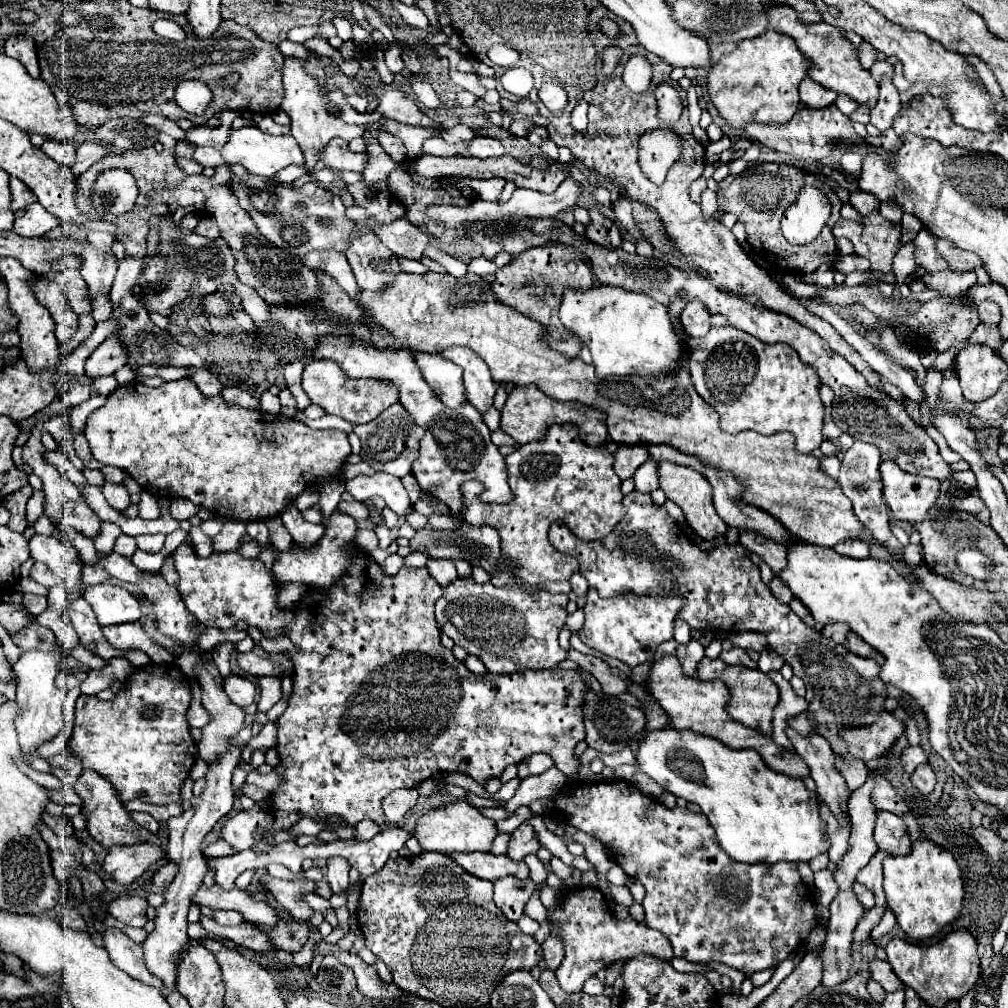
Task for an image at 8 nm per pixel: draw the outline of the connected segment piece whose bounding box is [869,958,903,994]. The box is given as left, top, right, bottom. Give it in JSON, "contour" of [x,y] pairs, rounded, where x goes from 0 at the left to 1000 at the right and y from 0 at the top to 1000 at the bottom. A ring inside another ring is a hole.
{"contour":[[[870,950],[864,952],[862,954],[862,964],[864,964],[864,970],[878,980],[880,986],[888,984],[888,982],[892,982],[896,978],[894,972],[886,966],[886,962],[884,962],[884,958],[882,958],[880,952],[870,952]]]}

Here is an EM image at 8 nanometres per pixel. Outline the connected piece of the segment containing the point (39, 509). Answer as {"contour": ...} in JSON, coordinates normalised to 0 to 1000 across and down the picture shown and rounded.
{"contour":[[[35,486],[27,498],[27,520],[33,522],[41,514],[41,510],[43,510],[43,490]]]}

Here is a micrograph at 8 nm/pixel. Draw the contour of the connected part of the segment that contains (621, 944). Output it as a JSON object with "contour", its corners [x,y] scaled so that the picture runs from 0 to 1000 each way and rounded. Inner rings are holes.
{"contour":[[[592,881],[564,885],[555,901],[543,905],[543,911],[557,921],[561,935],[561,952],[551,962],[553,972],[561,984],[576,984],[580,972],[588,970],[594,962],[606,958],[612,952],[622,952],[632,946],[648,946],[658,952],[668,950],[664,933],[656,925],[644,923],[642,919],[632,917],[626,911],[612,913],[600,889]]]}

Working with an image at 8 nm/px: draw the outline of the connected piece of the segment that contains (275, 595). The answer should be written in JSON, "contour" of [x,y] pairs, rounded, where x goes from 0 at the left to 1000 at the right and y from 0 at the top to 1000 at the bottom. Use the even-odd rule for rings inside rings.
{"contour":[[[182,538],[176,546],[174,546],[174,565],[176,565],[176,569],[178,569],[178,573],[180,573],[180,577],[178,577],[178,589],[180,589],[180,593],[182,593],[182,597],[184,597],[184,603],[197,615],[197,617],[201,617],[203,621],[213,621],[213,623],[219,623],[219,625],[225,625],[225,623],[229,623],[233,617],[237,617],[237,615],[243,615],[247,621],[255,621],[261,629],[263,629],[263,633],[279,633],[279,631],[283,631],[283,633],[287,633],[291,639],[293,639],[293,643],[295,643],[295,647],[293,649],[289,649],[289,655],[291,655],[291,669],[289,669],[289,675],[291,675],[291,685],[289,685],[289,690],[287,690],[287,694],[285,694],[285,704],[277,710],[277,714],[273,716],[275,718],[275,728],[277,728],[277,736],[275,736],[275,746],[277,746],[277,750],[279,750],[279,756],[275,758],[275,768],[281,772],[281,776],[279,776],[279,780],[277,782],[273,782],[271,784],[271,788],[269,788],[269,808],[271,808],[271,825],[265,825],[265,823],[253,823],[253,827],[251,827],[251,831],[253,831],[253,837],[249,839],[251,841],[251,845],[267,845],[267,843],[271,843],[271,837],[267,837],[267,835],[261,835],[261,833],[265,833],[265,831],[271,831],[273,829],[273,825],[279,825],[279,823],[289,823],[291,821],[291,817],[293,815],[297,815],[297,812],[301,812],[301,810],[314,810],[314,812],[322,812],[322,810],[326,810],[326,808],[336,808],[336,810],[340,810],[342,813],[344,813],[344,817],[346,819],[352,819],[354,815],[358,815],[358,813],[362,813],[362,812],[368,812],[370,815],[374,815],[374,817],[382,817],[384,813],[382,813],[382,808],[380,808],[380,804],[378,804],[378,796],[380,796],[380,792],[384,790],[384,788],[388,788],[390,784],[394,784],[394,782],[412,782],[412,780],[416,780],[420,774],[424,774],[424,772],[428,772],[428,770],[434,770],[434,768],[439,768],[439,766],[457,766],[457,768],[463,768],[463,770],[467,770],[471,776],[475,776],[477,780],[483,776],[483,774],[487,774],[487,772],[497,772],[497,768],[499,768],[499,764],[503,762],[503,760],[507,760],[507,758],[515,758],[517,754],[521,754],[521,752],[525,752],[527,748],[531,748],[531,746],[537,746],[537,748],[543,748],[543,750],[547,750],[549,752],[549,756],[551,756],[551,760],[561,768],[561,770],[566,770],[566,772],[570,772],[572,770],[572,762],[574,762],[574,754],[568,750],[568,742],[580,732],[580,722],[578,722],[578,690],[580,690],[580,683],[584,681],[584,677],[580,677],[576,671],[574,671],[574,667],[564,667],[564,665],[557,665],[557,663],[549,663],[549,665],[519,665],[519,667],[509,667],[509,669],[479,669],[479,671],[473,671],[473,669],[469,669],[469,667],[465,667],[463,663],[461,663],[461,659],[459,657],[455,657],[455,655],[451,655],[451,651],[449,651],[449,647],[447,645],[443,645],[439,639],[438,639],[438,627],[436,627],[436,621],[434,621],[434,617],[432,617],[432,611],[430,611],[430,601],[432,601],[432,597],[438,593],[438,589],[439,589],[439,583],[428,573],[428,569],[422,565],[422,563],[398,563],[392,571],[384,571],[384,569],[380,569],[380,565],[378,565],[378,562],[368,554],[368,552],[364,552],[364,550],[358,550],[358,548],[354,548],[354,546],[348,546],[348,548],[352,548],[350,550],[350,554],[348,554],[348,560],[344,562],[344,565],[340,567],[340,571],[338,573],[334,573],[332,575],[332,579],[328,581],[328,583],[324,583],[324,585],[314,585],[314,583],[307,583],[305,587],[303,587],[303,591],[297,595],[297,599],[293,599],[291,603],[287,603],[287,605],[281,605],[281,603],[277,603],[275,601],[275,595],[277,595],[277,581],[273,581],[273,575],[271,575],[271,571],[269,571],[269,567],[267,567],[267,563],[259,558],[259,556],[255,556],[255,554],[243,554],[243,552],[239,552],[237,548],[211,548],[207,554],[197,554],[195,550],[193,550],[193,546],[191,546],[191,542],[189,540],[186,540],[186,538]],[[402,665],[420,665],[420,667],[412,667],[412,669],[416,669],[416,671],[412,671],[412,673],[402,673]],[[386,667],[392,667],[392,675],[388,675],[386,673]]]}

